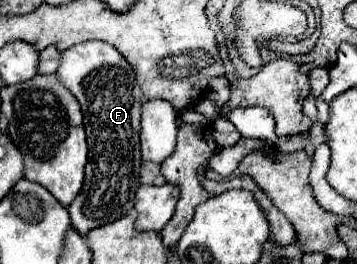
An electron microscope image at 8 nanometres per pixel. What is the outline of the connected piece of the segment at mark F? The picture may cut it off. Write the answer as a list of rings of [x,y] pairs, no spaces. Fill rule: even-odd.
[[[86,42],[62,52],[56,76],[78,98],[84,114],[88,140],[86,178],[80,194],[68,206],[72,226],[86,236],[88,230],[114,222],[134,208],[134,192],[138,190],[140,174],[140,110],[142,90],[136,84],[132,66],[124,56],[104,44]],[[90,102],[90,112],[88,112]]]

